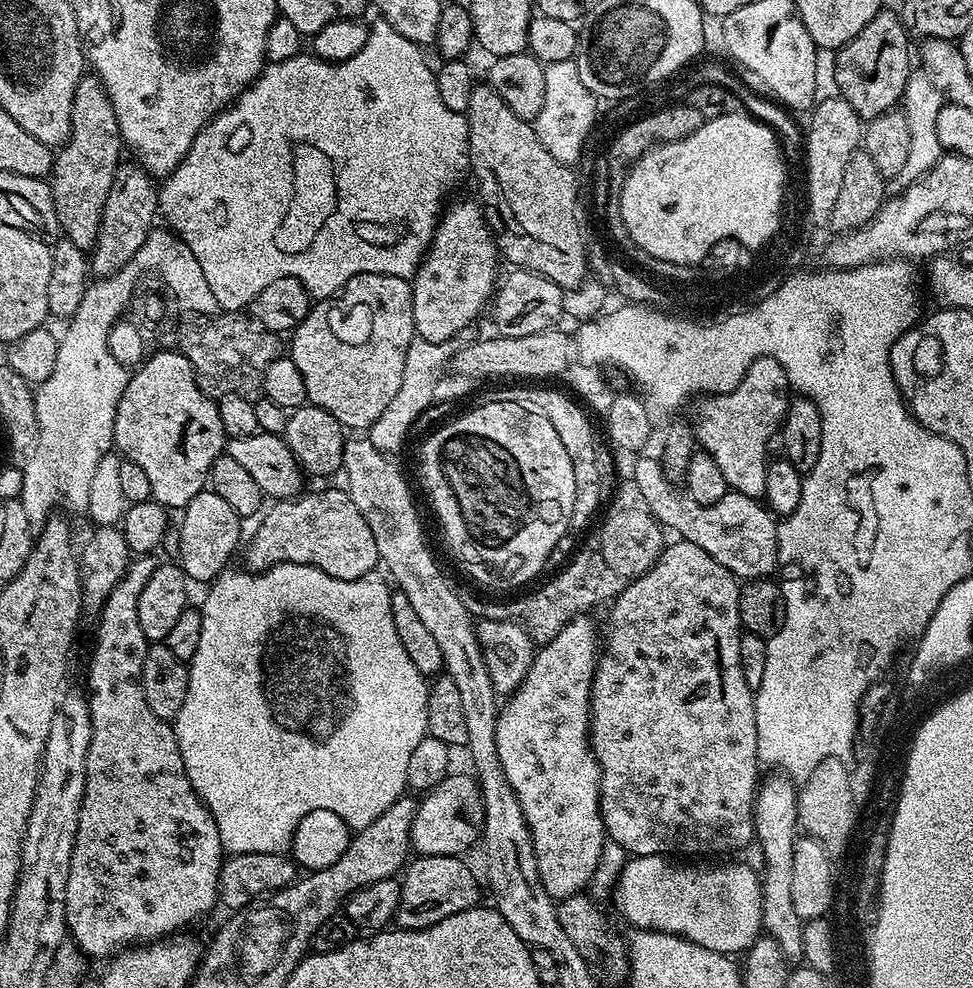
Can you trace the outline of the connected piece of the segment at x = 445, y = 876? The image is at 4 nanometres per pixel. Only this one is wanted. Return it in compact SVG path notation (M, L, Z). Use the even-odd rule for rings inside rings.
M416 856L402 872L395 923L402 928L429 928L442 922L442 918L450 918L450 914L470 910L480 903L480 888L476 885L476 876L468 869L464 858Z

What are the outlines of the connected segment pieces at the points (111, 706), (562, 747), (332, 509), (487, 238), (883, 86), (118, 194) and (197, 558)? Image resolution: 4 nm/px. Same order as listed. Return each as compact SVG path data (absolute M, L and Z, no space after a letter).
M155 555L136 556L129 563L124 577L110 590L105 598L103 606L98 613L100 621L96 624L96 637L92 640L92 653L88 656L88 709L90 710L90 722L92 733L90 734L90 750L86 754L86 790L82 798L82 810L78 822L78 834L76 845L70 858L70 878L66 878L66 922L71 939L85 957L104 956L115 957L116 953L133 942L144 942L149 938L168 938L173 934L183 933L195 920L200 920L212 907L218 904L218 878L220 877L220 865L226 859L226 853L216 820L210 814L208 807L198 798L198 794L190 786L190 778L186 774L186 766L182 762L182 754L178 746L176 729L171 723L154 714L150 705L146 702L146 694L142 694L142 662L146 662L146 650L149 641L142 634L142 626L138 626L138 594L142 594L142 586L150 582L150 574L154 574L158 563Z
M587 615L575 616L566 627L556 635L553 640L547 641L532 658L532 665L526 674L526 678L516 687L515 692L503 701L496 717L496 745L502 762L502 770L522 806L522 814L526 818L528 828L532 832L532 845L536 851L536 862L540 872L542 886L550 893L553 900L559 902L567 896L575 896L585 891L587 884L591 882L592 875L597 875L598 867L601 865L606 843L604 830L604 819L600 813L600 764L592 752L590 743L590 709L592 707L592 679L596 673L598 657L602 651L601 641L598 639L598 628L588 621Z
M328 488L325 492L311 492L311 490L305 491L303 494L286 500L277 500L271 505L273 508L269 510L268 513L265 511L264 524L260 524L256 528L256 533L252 536L252 541L247 544L243 549L244 560L249 569L253 572L265 572L268 568L273 568L275 564L313 564L318 570L322 570L326 574L330 574L330 578L342 578L343 580L357 580L363 576L375 573L377 571L378 565L381 563L380 556L378 552L377 543L374 542L374 536L370 532L370 526L366 524L366 519L359 512L357 506L351 500L347 491L341 490L339 492L336 488Z
M456 200L447 205L443 209L439 224L436 225L436 233L432 236L432 245L428 247L428 253L424 256L424 260L420 263L420 268L415 276L412 277L410 283L412 285L412 309L414 310L414 322L416 323L416 335L426 338L429 342L446 342L448 339L454 339L461 335L464 327L471 320L476 320L480 316L480 311L485 311L486 305L493 299L494 289L498 284L498 276L496 280L496 256L498 260L498 240L488 229L488 220L484 217L484 212L472 200Z
M882 10L870 22L866 22L862 34L850 38L850 42L846 42L836 52L839 97L850 102L850 106L858 113L861 121L867 122L876 116L891 112L903 101L906 82L914 68L913 53L912 56L908 53L908 40L910 41L910 33L904 27L903 19L895 11Z
M121 163L106 198L106 210L102 210L102 226L96 239L96 247L90 252L90 272L93 277L112 276L138 254L138 246L146 242L158 220L158 184L139 163Z
M205 490L194 498L182 510L184 516L178 521L180 529L180 559L178 561L184 569L189 581L207 585L216 579L221 572L229 567L228 559L241 547L240 524L242 517L218 494Z

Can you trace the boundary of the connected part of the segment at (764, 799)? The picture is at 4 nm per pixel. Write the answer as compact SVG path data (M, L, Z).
M765 775L759 781L754 801L754 840L757 845L760 843L760 848L764 851L764 872L762 868L762 875L760 876L762 922L764 923L763 931L774 938L774 942L778 942L778 947L782 949L782 954L788 960L789 965L796 966L804 959L802 934L806 922L794 910L794 901L792 901L790 891L790 881L794 870L794 846L798 839L798 821L795 815L792 814L788 814L788 817L784 820L784 803L788 803L788 806L795 805L798 788L787 775L776 775L780 776Z

